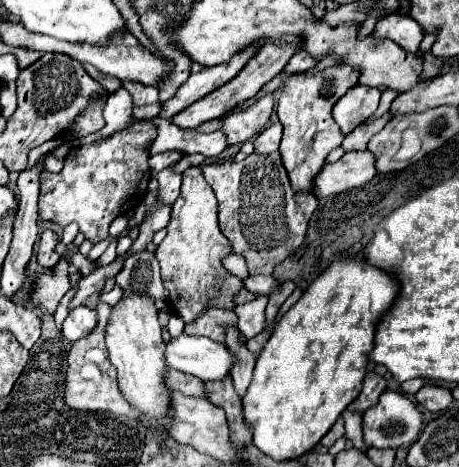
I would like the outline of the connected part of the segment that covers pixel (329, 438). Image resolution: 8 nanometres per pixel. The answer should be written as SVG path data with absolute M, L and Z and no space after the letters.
M337 418L337 422L333 424L333 428L321 438L319 444L325 446L325 448L329 448L329 446L331 446L339 436L343 436L343 434L345 434L345 430L343 430L343 418Z

